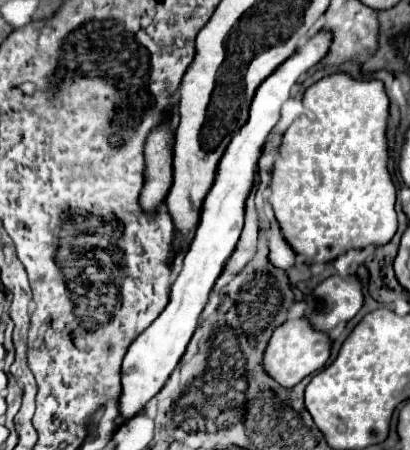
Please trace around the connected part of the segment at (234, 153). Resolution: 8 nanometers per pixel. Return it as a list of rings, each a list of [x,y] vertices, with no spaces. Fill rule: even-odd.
[[[327,32],[313,34],[305,42],[305,46],[301,46],[291,58],[287,58],[287,62],[283,62],[283,66],[279,66],[259,86],[259,90],[253,98],[251,110],[249,110],[249,120],[245,122],[245,126],[241,126],[233,134],[227,150],[223,152],[217,172],[215,172],[213,186],[203,200],[199,224],[197,224],[191,244],[181,260],[179,274],[177,274],[175,282],[171,284],[169,304],[161,312],[161,316],[131,342],[131,346],[123,358],[123,376],[121,376],[123,394],[119,400],[119,416],[123,418],[123,422],[137,416],[145,408],[145,404],[165,386],[171,372],[179,366],[181,356],[199,324],[199,316],[201,316],[205,304],[209,302],[209,292],[211,292],[215,280],[219,278],[225,260],[231,256],[231,252],[235,250],[235,244],[239,240],[239,234],[243,228],[243,216],[245,216],[243,214],[245,200],[253,186],[253,174],[255,174],[255,166],[257,166],[261,148],[263,148],[269,132],[279,122],[281,106],[291,98],[291,90],[295,88],[299,78],[327,54],[329,44],[331,44],[331,38]]]

